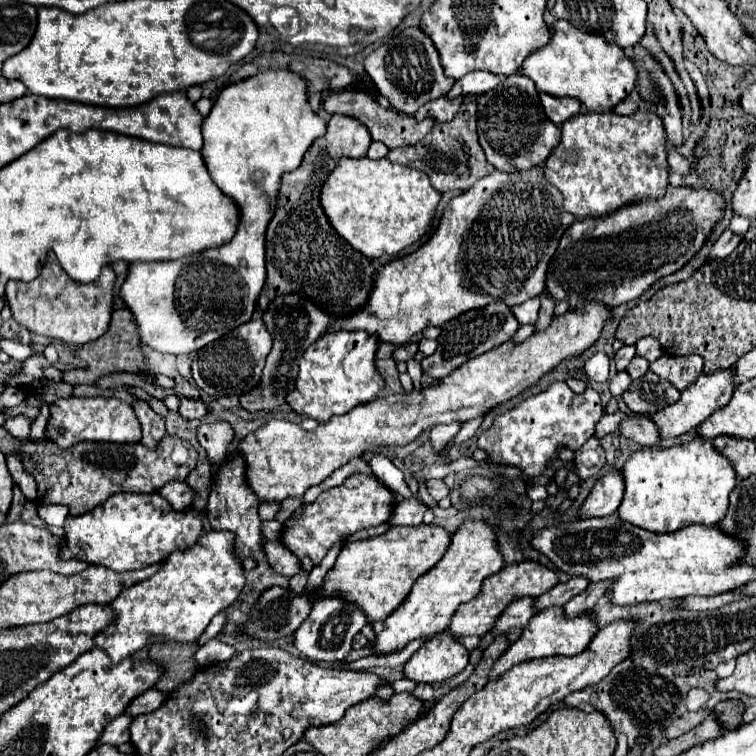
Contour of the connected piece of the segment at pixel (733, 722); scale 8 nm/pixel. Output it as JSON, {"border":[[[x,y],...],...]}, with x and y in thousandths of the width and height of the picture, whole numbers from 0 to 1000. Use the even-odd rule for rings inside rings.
{"border":[[[960,926],[944,934],[944,947],[952,955],[952,960],[958,960],[955,966],[971,966],[981,958],[981,942],[984,942],[984,931],[976,926]]]}

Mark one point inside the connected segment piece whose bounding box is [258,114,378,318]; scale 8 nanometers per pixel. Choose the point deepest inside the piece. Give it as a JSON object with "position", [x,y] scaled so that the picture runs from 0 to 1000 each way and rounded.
{"position":[402,337]}

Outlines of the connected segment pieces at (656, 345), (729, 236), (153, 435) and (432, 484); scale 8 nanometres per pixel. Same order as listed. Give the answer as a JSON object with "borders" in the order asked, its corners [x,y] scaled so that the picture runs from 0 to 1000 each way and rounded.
{"borders":[[[[849,447],[849,450],[844,450],[844,455],[841,455],[841,466],[844,466],[844,471],[852,471],[857,479],[865,479],[868,474],[873,474],[873,468],[878,466],[876,463],[876,455],[868,450],[868,447]]],[[[958,304],[942,323],[942,331],[939,331],[939,341],[958,341],[963,339],[976,323],[979,323],[979,312],[968,310],[966,304]]],[[[180,526],[175,532],[175,540],[180,545],[180,553],[185,556],[185,563],[188,563],[188,587],[198,595],[204,595],[209,590],[209,585],[214,582],[214,577],[220,574],[220,566],[217,566],[217,556],[196,537],[196,532]]],[[[577,632],[566,635],[566,648],[569,648],[569,653],[571,653],[571,659],[574,659],[577,664],[595,653],[595,646],[590,643],[590,638],[587,638],[587,635],[577,635]]]]}

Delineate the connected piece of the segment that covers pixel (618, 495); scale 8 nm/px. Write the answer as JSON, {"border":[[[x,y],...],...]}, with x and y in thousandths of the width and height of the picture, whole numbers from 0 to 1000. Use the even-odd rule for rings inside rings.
{"border":[[[812,619],[810,624],[796,630],[783,646],[780,656],[770,669],[770,677],[767,677],[770,685],[812,680],[823,664],[823,653],[825,653],[825,630],[820,619]]]}

